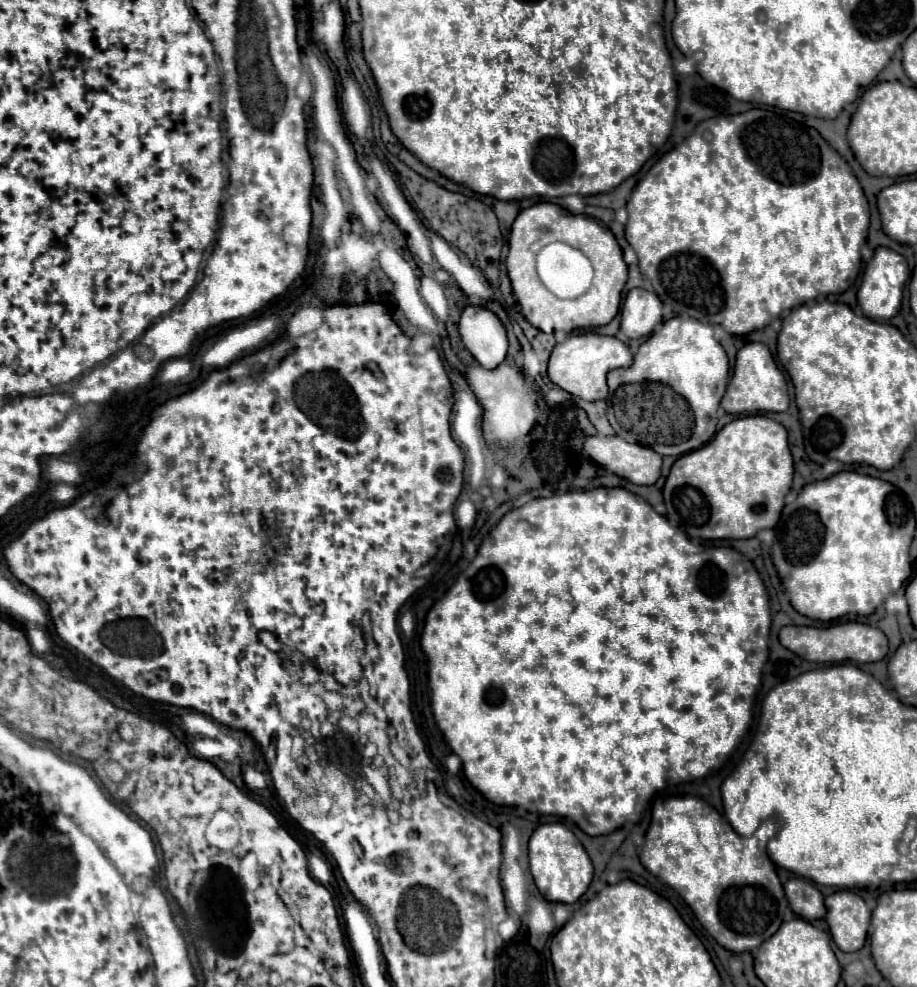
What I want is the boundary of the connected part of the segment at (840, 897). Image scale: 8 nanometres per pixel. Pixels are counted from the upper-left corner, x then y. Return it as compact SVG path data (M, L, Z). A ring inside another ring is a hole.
M838 890L826 898L826 922L832 940L842 952L856 952L864 946L870 910L866 902L852 890Z

